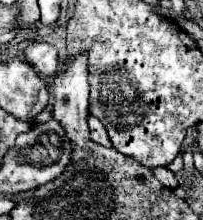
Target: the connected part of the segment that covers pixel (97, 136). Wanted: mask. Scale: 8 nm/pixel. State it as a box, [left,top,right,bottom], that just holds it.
[88,116,112,148]

